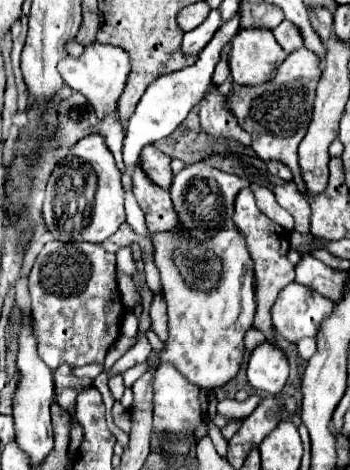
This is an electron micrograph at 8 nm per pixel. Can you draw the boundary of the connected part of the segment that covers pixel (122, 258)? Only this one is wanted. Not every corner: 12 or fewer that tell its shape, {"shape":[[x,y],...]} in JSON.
{"shape":[[131,248],[117,252],[117,266],[133,276],[135,266],[131,258]]}

